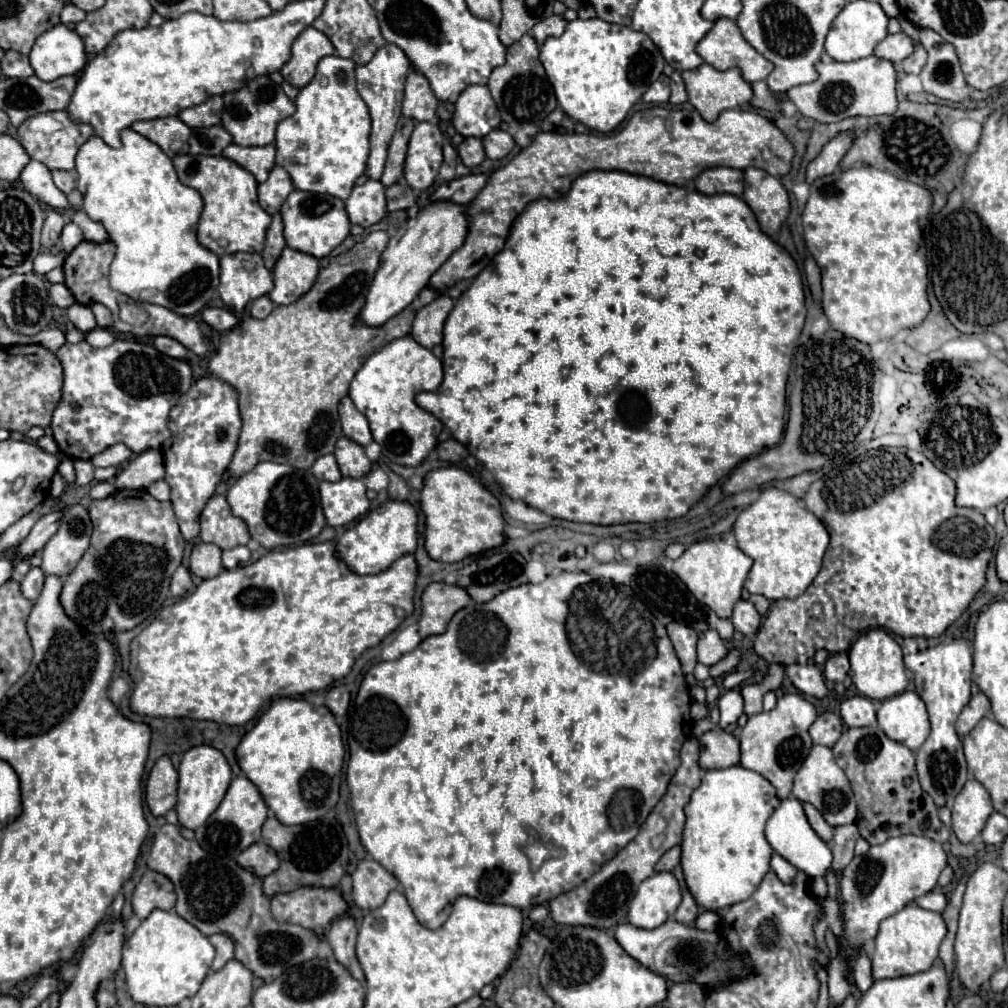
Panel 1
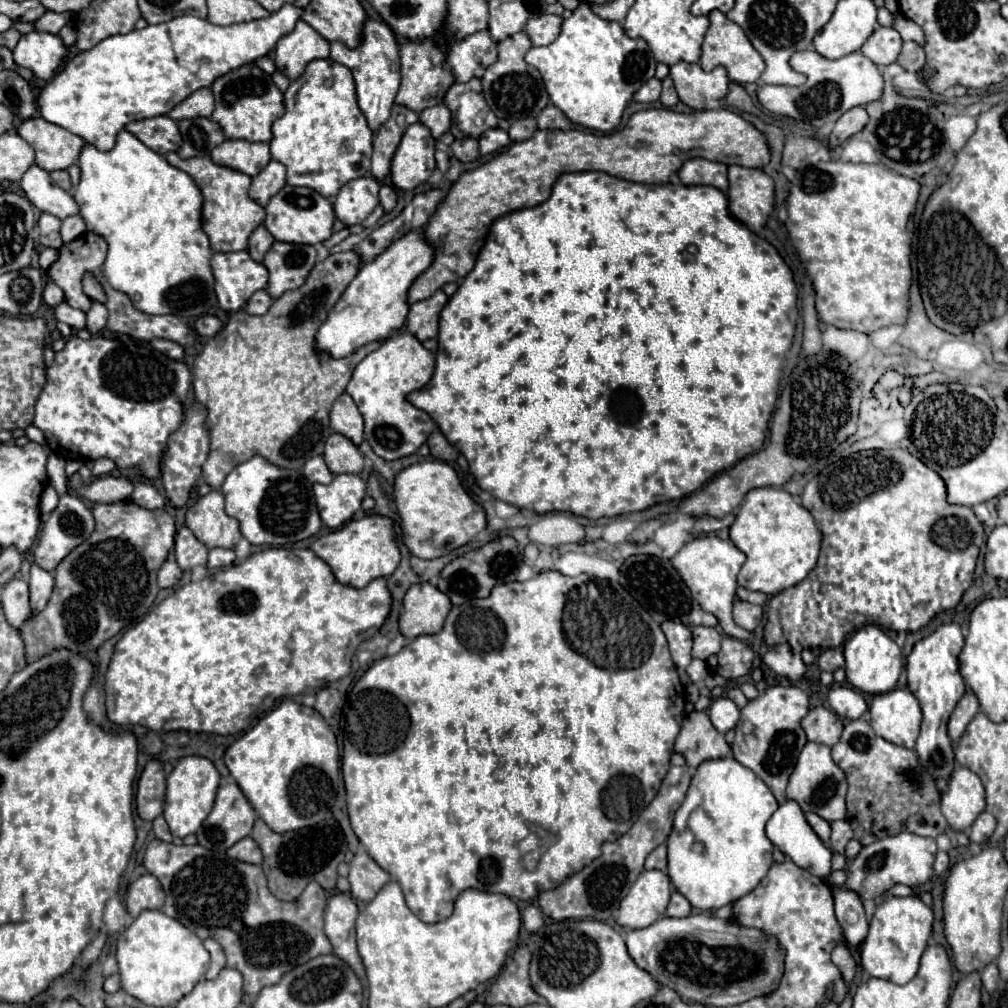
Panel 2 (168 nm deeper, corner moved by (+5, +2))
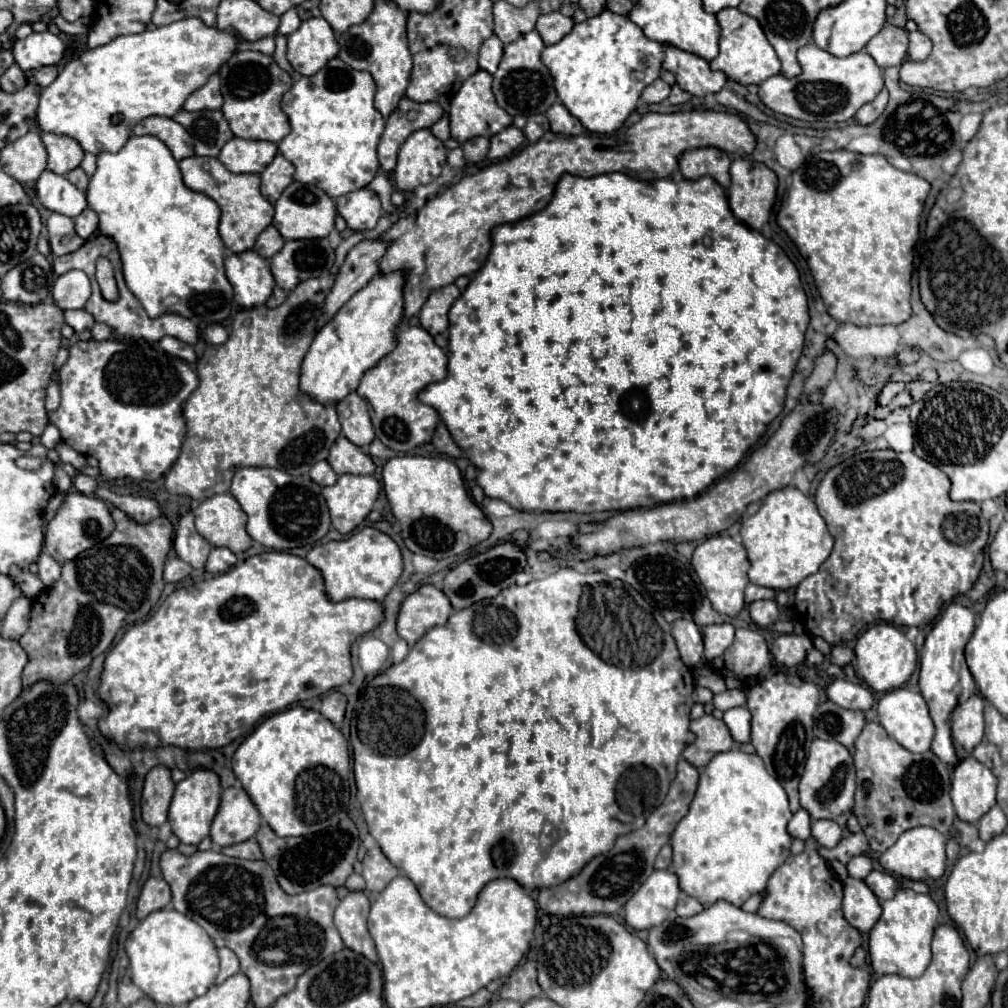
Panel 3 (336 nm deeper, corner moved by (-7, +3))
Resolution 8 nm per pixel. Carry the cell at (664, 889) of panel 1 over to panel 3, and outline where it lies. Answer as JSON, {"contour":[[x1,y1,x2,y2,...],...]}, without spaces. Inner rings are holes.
{"contour":[[653,871,639,891,625,903,625,923,635,931,661,925,675,909,679,881,671,871]]}

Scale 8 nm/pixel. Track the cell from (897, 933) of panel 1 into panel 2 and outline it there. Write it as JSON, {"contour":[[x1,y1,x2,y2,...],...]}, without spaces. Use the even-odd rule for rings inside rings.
{"contour":[[917,896,913,898,885,898,877,904,875,916,869,924,869,934,861,944,861,966,873,978,885,978,895,984,909,982,917,970,919,960,927,948,933,930,933,910]]}

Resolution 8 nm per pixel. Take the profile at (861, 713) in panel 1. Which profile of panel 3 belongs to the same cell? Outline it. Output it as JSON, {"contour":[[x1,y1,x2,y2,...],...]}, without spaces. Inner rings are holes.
{"contour":[[833,679,827,687,827,697,829,697,829,701,833,701,845,709,869,711,873,705,871,691,865,685,851,683,847,679]]}

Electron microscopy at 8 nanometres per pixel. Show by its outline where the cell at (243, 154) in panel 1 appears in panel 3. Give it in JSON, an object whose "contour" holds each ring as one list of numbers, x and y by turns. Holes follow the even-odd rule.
{"contour":[[233,137,219,153,219,161,233,173,261,173,275,157,277,145]]}

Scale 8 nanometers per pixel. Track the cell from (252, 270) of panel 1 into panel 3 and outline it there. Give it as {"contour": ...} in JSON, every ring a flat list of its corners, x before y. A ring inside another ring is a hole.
{"contour":[[255,251,231,253,225,257,225,273,233,285,235,301,241,307,249,309,265,305,265,301,271,297,275,279,269,271,269,263]]}

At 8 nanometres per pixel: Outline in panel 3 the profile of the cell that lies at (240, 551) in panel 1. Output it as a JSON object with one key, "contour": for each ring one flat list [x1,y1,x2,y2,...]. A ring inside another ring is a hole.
{"contour":[[213,547,211,555,209,555,207,563,205,563,205,571,209,571,209,573,223,573,229,567,233,567,235,561,237,561,237,557,229,549]]}

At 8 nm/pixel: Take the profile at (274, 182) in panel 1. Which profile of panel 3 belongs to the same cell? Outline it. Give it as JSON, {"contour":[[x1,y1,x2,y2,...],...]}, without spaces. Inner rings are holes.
{"contour":[[275,155,275,159,261,173,261,195,269,203,275,203,281,191,293,181,293,173,295,167,283,155]]}

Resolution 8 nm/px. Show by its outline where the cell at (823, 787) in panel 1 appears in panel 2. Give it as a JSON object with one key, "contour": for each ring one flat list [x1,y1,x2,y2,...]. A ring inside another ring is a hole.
{"contour":[[807,742,793,768,793,776,789,778,787,798,795,800,803,812,815,812,827,822,833,822,833,820,845,820,847,814,845,794,847,794,845,772,841,772,841,768,837,768,837,764,833,762,831,748,823,744]]}

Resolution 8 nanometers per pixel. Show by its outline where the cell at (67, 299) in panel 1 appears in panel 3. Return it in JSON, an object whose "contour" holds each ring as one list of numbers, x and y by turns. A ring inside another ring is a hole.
{"contour":[[67,271,53,283,53,299,65,309,83,309,91,297,91,283,83,271]]}

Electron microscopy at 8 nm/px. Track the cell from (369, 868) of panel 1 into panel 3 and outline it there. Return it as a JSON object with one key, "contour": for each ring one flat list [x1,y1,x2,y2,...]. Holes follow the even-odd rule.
{"contour":[[373,847,367,851,363,859,363,879,367,881,367,891,377,893,387,887,391,879,399,875,399,869,383,855,379,847]]}

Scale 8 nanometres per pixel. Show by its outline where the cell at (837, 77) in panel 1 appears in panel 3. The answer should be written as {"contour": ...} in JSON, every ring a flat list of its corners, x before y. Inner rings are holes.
{"contour":[[809,43,797,51,797,61,801,65,801,73,797,77,789,79,779,73,759,85,759,99,771,111,793,119,809,123,847,121,859,111,861,105,873,101,877,97,877,91,881,91,883,87,883,73,877,63,873,63,873,57,865,51,839,59]]}

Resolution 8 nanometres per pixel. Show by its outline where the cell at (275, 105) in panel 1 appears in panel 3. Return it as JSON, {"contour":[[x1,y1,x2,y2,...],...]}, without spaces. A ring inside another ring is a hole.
{"contour":[[235,51,227,63,219,69,223,115,231,125,231,131,243,139,261,139,279,143,289,131,289,119,281,111,281,97,293,85,293,79,283,71,271,55,259,51]]}

